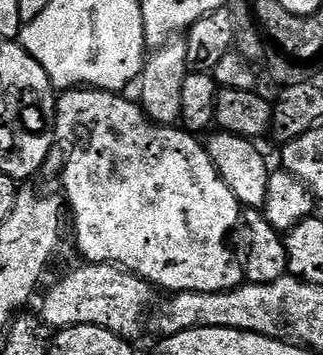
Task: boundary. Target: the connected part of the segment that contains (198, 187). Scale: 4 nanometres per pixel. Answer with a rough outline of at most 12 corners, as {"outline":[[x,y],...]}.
{"outline":[[57,98],[75,242],[166,292],[232,290],[237,196],[194,133]]}

